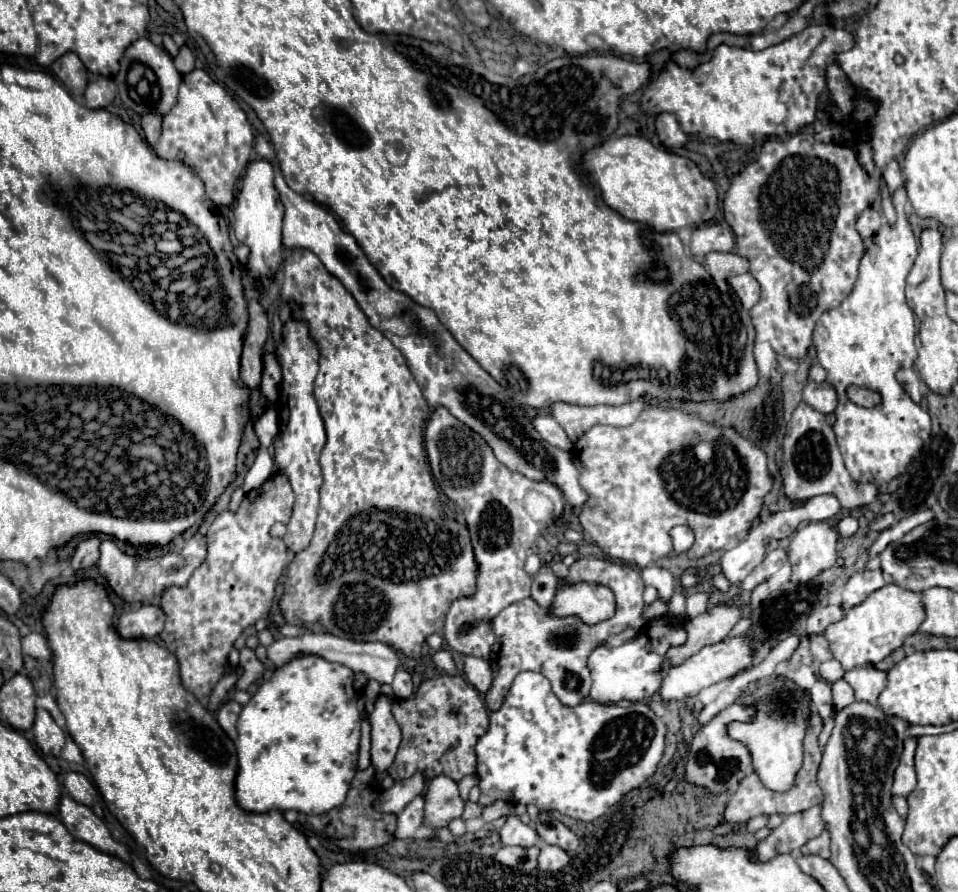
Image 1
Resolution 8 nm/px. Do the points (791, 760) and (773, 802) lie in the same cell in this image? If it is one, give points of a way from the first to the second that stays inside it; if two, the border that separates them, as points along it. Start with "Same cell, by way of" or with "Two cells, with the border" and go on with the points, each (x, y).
Two cells, with the border (756, 773), (759, 775), (764, 787), (776, 793), (786, 793), (786, 791), (789, 791), (793, 787), (798, 771), (802, 768), (804, 762), (805, 736)

